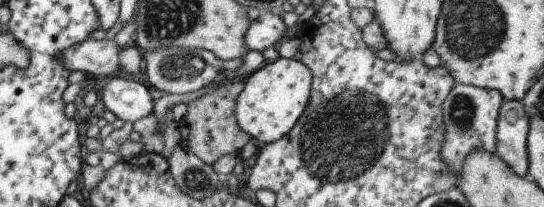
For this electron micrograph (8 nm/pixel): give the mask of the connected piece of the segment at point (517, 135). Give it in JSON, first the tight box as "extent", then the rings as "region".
{"extent":[495,100,528,175],"region":[[[503,100],[498,109],[495,131],[495,155],[516,175],[526,175],[526,135],[528,116],[521,102]]]}

